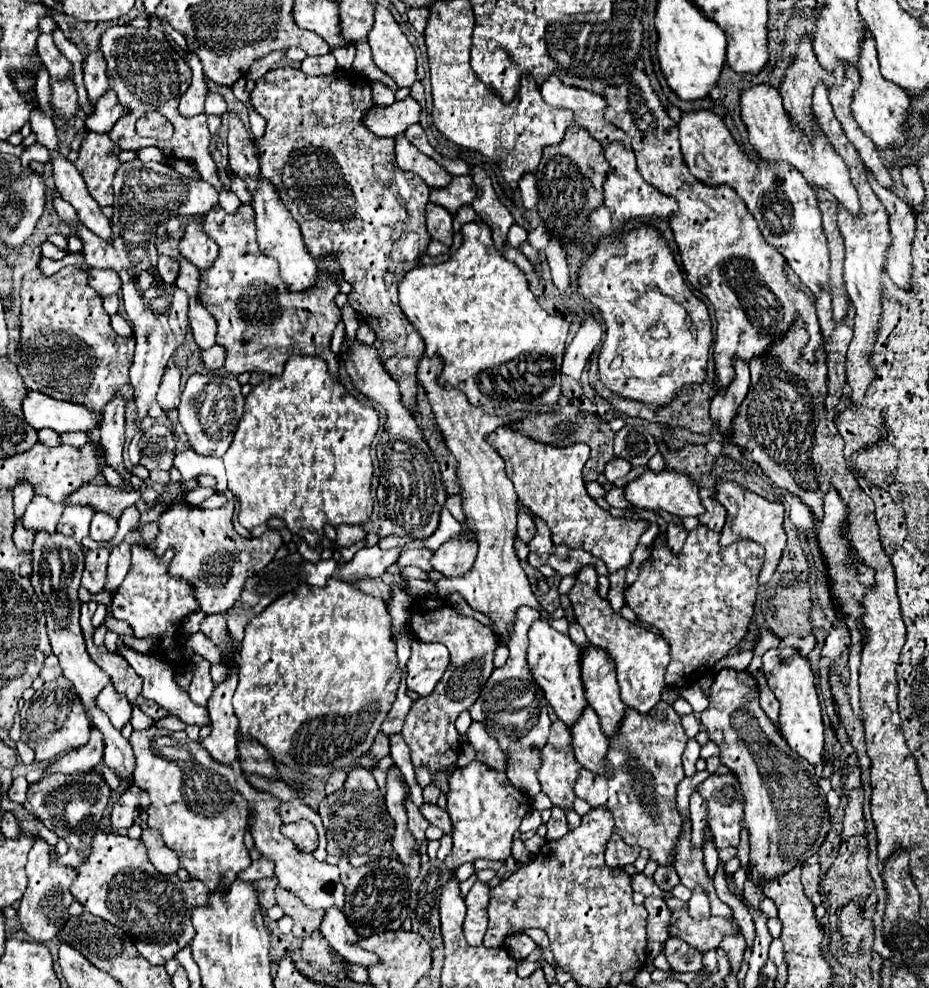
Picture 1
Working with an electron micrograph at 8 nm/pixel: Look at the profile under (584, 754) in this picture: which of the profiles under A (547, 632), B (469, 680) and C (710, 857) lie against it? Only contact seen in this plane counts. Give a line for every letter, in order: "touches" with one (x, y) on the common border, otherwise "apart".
A: touches (578, 716)
B: apart
C: apart

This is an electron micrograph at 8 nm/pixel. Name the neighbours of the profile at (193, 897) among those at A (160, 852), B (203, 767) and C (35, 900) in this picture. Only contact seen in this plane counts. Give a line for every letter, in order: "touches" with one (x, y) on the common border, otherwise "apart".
A: touches (151, 862)
B: touches (203, 884)
C: touches (71, 884)

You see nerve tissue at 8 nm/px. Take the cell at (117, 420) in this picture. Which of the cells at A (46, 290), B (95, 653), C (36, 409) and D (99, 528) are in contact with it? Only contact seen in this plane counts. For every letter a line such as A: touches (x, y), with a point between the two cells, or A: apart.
A: touches (111, 399)
B: apart
C: touches (99, 421)
D: apart

